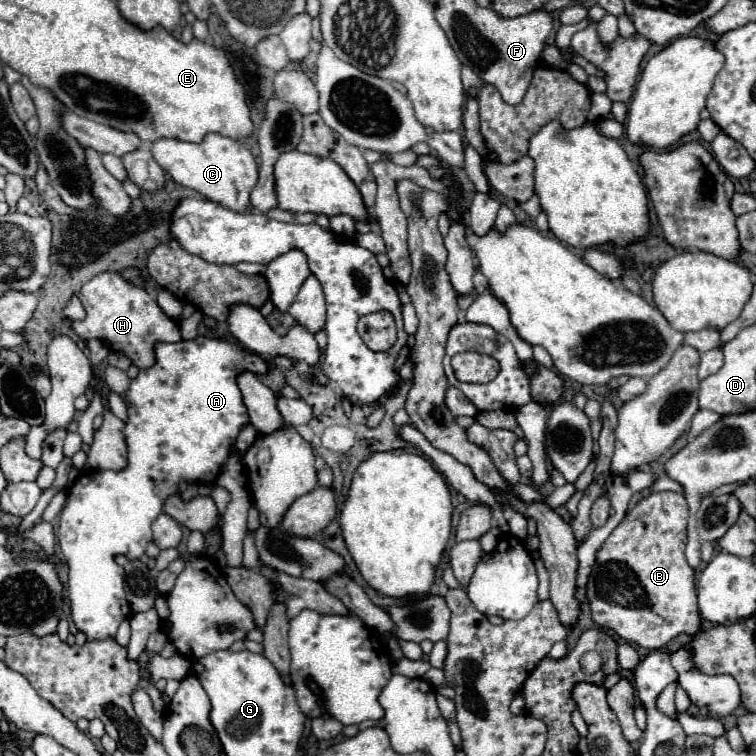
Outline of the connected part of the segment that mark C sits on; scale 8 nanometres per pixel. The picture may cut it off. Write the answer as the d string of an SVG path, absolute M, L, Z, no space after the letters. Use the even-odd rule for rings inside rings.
M206 135L202 143L180 143L176 139L160 139L152 143L152 155L172 179L188 189L198 191L206 199L222 205L224 209L246 213L250 211L250 193L258 179L258 167L252 153L236 139L224 135Z

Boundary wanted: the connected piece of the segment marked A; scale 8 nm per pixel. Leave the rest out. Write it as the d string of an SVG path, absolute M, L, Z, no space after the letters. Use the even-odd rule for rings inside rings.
M198 335L190 341L182 339L178 343L156 343L154 353L154 367L140 369L138 377L130 381L128 391L122 393L128 411L128 421L124 425L128 465L120 471L82 473L70 487L66 505L60 513L58 543L70 567L68 599L72 621L86 633L88 641L114 637L118 625L132 613L124 595L124 567L120 567L114 557L126 555L134 561L144 555L146 545L152 541L150 527L154 519L162 513L166 499L180 493L178 485L182 481L214 483L218 479L238 433L248 425L248 409L244 407L236 377L244 371L252 371L256 375L268 373L268 363L262 357L252 355L232 339Z

